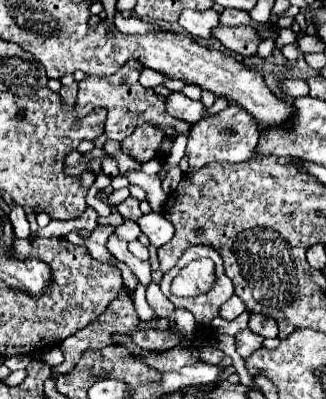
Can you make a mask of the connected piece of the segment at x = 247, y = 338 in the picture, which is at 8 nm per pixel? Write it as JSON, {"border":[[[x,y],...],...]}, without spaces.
{"border":[[[245,329],[235,335],[235,345],[237,345],[237,353],[245,359],[247,355],[251,355],[253,351],[257,351],[263,345],[263,339],[261,335],[255,335],[253,331]]]}

